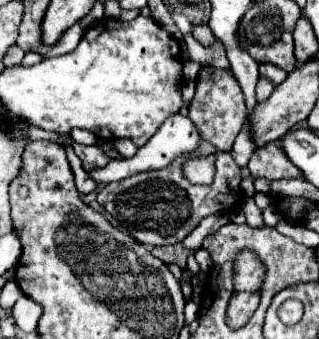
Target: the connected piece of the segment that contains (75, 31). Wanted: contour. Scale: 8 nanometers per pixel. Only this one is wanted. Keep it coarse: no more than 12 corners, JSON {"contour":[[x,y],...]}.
{"contour":[[75,24],[55,46],[42,45],[39,53],[48,58],[76,48],[85,30]]}

